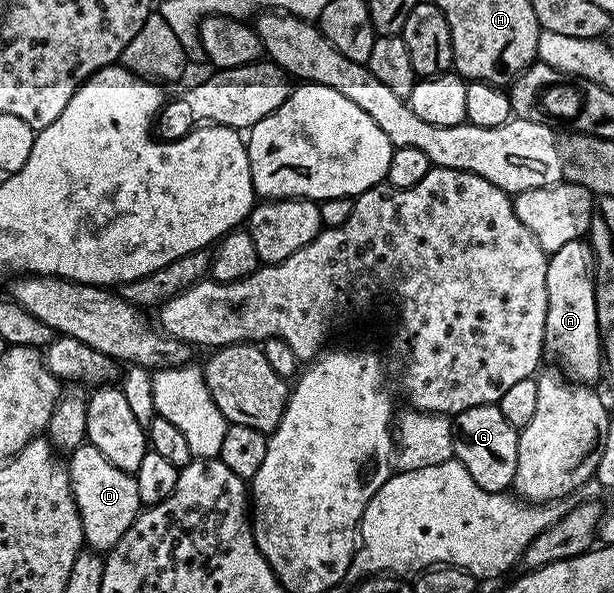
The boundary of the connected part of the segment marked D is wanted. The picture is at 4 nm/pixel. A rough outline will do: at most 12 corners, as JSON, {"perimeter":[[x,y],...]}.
{"perimeter":[[94,445],[67,457],[84,544],[111,550],[143,508]]}

